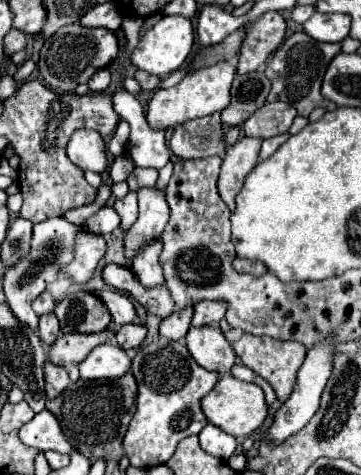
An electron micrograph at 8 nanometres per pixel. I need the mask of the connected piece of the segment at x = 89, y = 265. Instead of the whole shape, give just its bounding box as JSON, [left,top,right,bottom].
[62,232,106,284]

